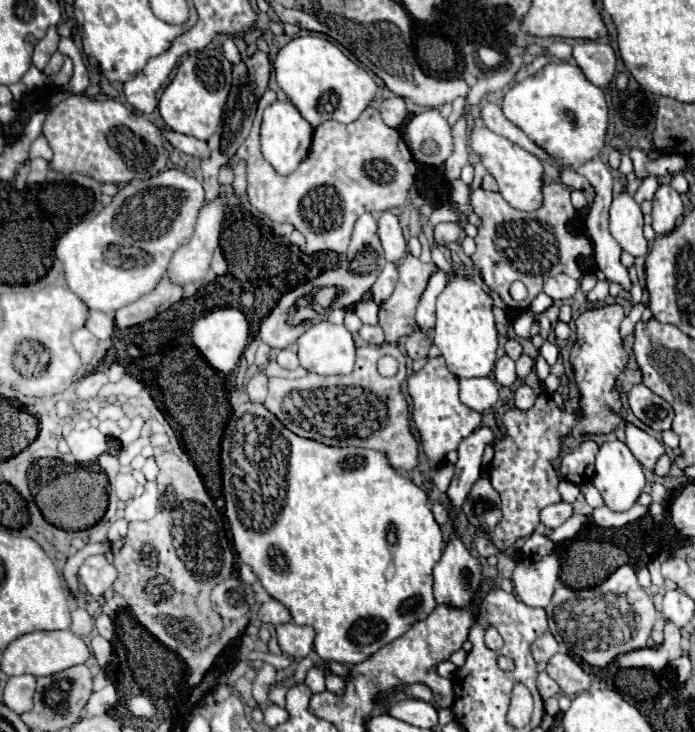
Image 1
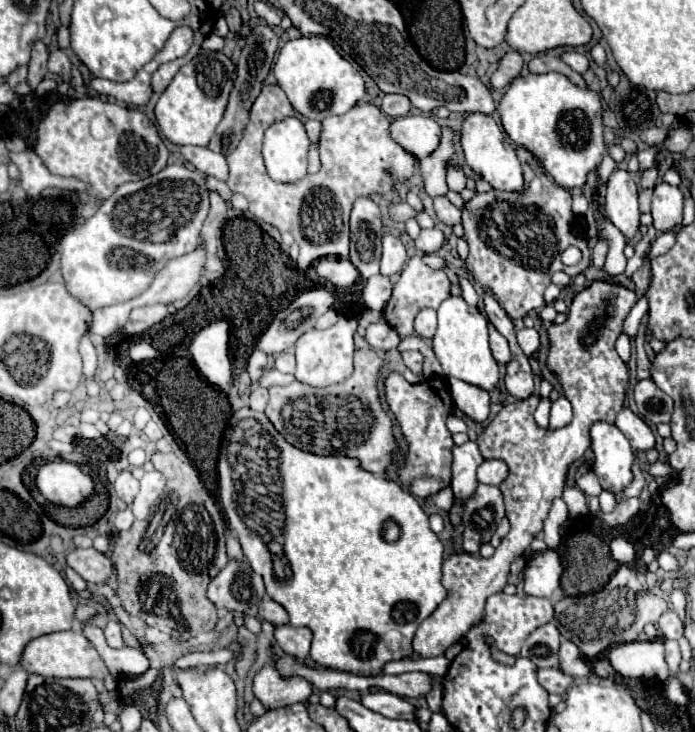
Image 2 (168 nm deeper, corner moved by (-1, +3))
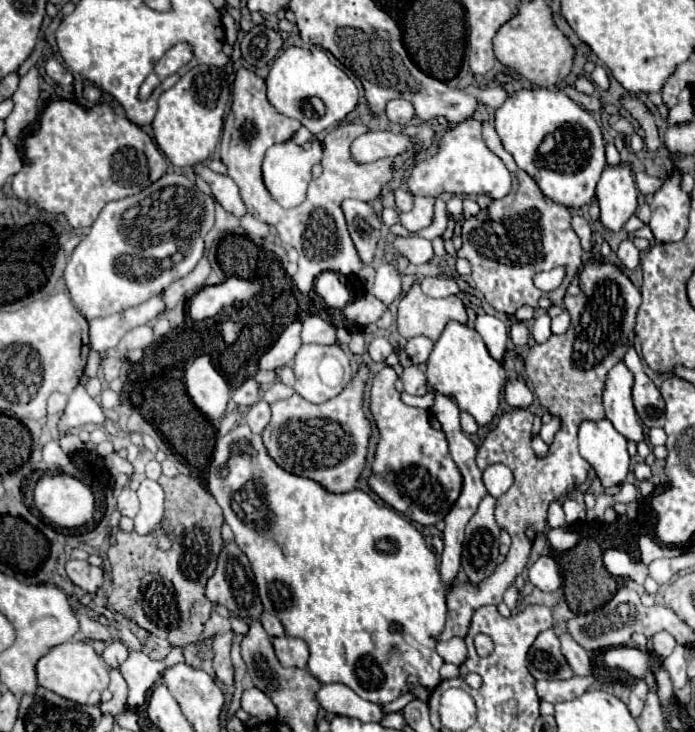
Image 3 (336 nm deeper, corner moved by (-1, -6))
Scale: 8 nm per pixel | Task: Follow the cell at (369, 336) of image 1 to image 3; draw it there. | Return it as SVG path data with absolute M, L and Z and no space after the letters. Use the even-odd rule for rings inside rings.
M373 337L367 347L367 353L371 355L373 361L385 361L393 353L393 347L385 337Z

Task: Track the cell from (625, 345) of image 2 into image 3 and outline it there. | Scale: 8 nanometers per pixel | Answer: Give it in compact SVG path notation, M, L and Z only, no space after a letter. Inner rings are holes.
M621 361L607 375L603 405L605 405L605 415L613 423L613 427L627 441L639 443L645 439L645 435L631 401L631 387L633 387L633 373Z

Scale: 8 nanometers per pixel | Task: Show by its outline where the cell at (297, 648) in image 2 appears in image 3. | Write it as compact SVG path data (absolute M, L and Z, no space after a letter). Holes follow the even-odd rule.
M289 635L275 637L273 647L275 647L275 655L283 667L299 667L299 669L307 667L309 649L303 639L289 637Z

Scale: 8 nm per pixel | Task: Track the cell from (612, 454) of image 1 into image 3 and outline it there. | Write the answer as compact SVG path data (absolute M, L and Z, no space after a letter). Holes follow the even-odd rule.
M583 421L579 427L579 453L581 457L595 469L603 487L621 485L629 473L629 453L627 453L627 439L615 431L611 421Z

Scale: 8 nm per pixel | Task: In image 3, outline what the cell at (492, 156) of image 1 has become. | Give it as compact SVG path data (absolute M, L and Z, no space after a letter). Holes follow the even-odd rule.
M465 119L451 127L445 137L441 139L441 147L435 157L415 165L409 189L413 195L431 195L437 197L439 193L465 193L465 195L479 195L485 193L491 199L503 199L511 191L511 175L505 163L489 147L485 147L481 135L481 123L475 119Z

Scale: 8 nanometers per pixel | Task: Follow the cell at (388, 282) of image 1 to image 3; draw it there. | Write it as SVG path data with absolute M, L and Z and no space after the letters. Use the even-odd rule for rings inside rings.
M363 295L351 303L345 305L343 313L349 321L359 323L359 325L371 325L375 323L389 307L385 303L381 303L377 297L373 295Z

